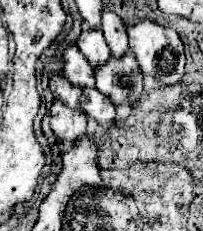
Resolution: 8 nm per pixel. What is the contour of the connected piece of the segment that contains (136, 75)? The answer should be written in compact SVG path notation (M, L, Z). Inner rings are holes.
M131 53L127 57L111 57L107 65L97 69L97 89L117 107L127 99L133 99L131 93L143 91L143 75Z

